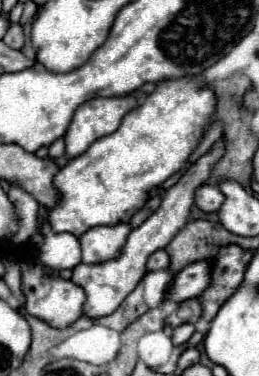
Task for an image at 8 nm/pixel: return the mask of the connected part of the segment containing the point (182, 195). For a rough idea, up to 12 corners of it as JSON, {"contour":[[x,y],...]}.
{"contour":[[216,142],[130,232],[120,256],[78,264],[88,318],[112,314],[148,256],[188,222],[194,190],[222,156]]}

